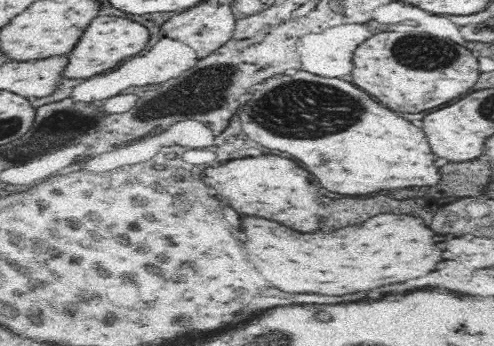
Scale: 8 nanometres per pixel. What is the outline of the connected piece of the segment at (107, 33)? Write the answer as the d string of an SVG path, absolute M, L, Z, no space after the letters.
M97 16L91 22L88 34L80 38L80 46L74 48L67 54L67 63L62 72L66 79L93 78L98 74L118 66L122 60L138 54L140 50L146 48L150 34L141 23L126 20L126 18L116 18L116 16Z

